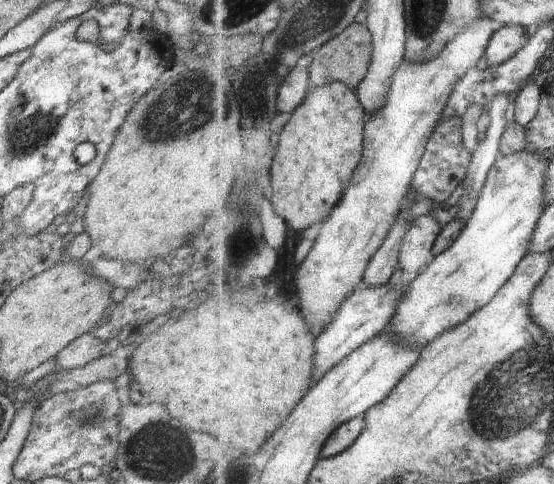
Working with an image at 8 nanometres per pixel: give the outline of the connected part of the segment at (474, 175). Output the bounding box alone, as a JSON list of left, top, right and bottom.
[458,96,511,221]

